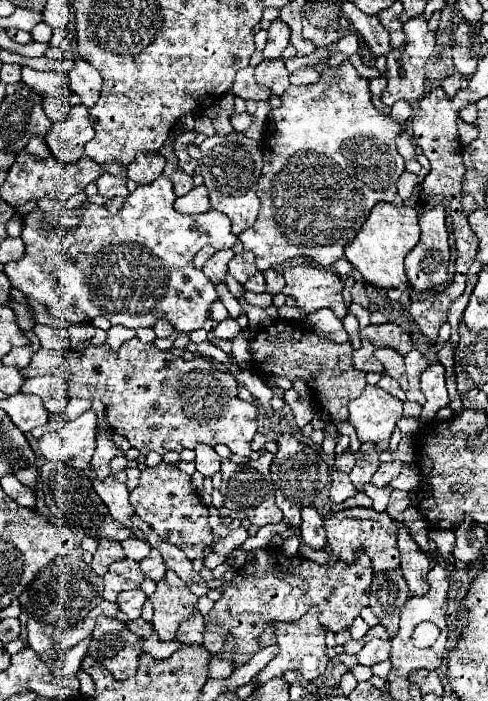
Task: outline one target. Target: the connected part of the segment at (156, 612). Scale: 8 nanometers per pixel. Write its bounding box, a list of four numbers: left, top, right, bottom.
[149,570,197,640]

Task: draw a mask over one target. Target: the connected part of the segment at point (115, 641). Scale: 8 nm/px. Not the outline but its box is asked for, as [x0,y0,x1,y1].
[87,618,141,680]

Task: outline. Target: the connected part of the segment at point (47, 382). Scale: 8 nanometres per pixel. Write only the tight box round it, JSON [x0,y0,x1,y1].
[21,376,67,414]

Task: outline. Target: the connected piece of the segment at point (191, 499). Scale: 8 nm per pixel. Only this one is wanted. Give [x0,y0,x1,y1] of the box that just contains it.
[131,462,211,560]

